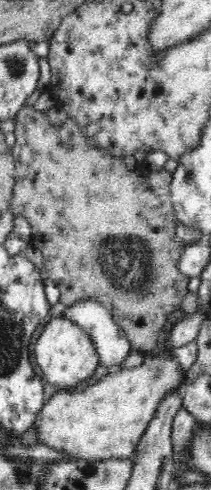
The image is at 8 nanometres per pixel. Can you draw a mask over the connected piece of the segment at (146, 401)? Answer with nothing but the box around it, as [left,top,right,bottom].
[34,349,186,460]

